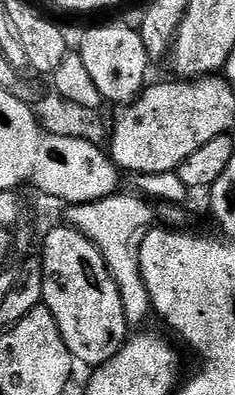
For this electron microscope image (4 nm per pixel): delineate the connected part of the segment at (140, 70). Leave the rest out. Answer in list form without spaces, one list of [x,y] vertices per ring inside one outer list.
[[[100,25],[97,29],[88,29],[80,37],[78,52],[105,102],[113,101],[116,107],[135,101],[149,84],[150,58],[146,43],[142,43],[139,28],[132,26],[131,29],[128,25]]]

